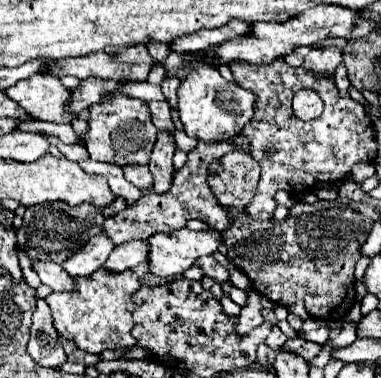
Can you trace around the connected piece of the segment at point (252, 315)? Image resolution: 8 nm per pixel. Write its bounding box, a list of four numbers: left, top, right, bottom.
[234,291,264,335]

